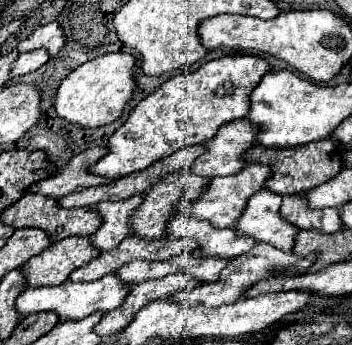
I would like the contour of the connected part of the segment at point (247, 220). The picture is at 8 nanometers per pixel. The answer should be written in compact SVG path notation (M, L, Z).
M270 190L256 192L254 198L248 200L246 210L242 210L242 216L236 222L236 232L246 234L254 240L268 242L282 252L290 252L298 228L290 226L290 222L278 214L280 204L280 194L274 194Z

